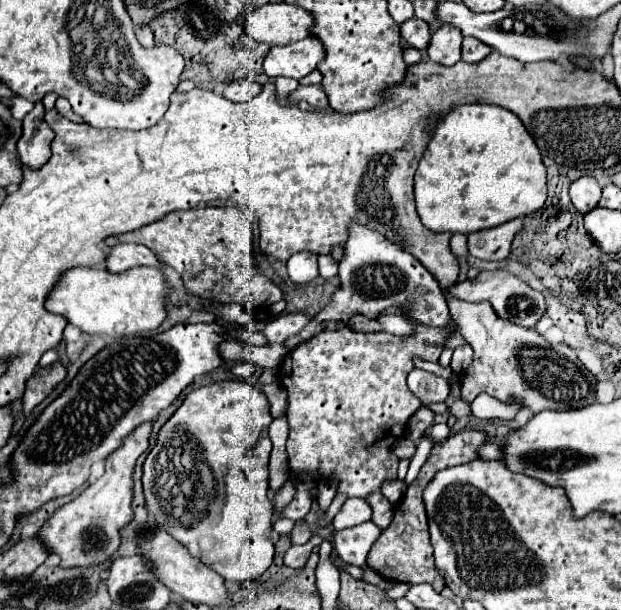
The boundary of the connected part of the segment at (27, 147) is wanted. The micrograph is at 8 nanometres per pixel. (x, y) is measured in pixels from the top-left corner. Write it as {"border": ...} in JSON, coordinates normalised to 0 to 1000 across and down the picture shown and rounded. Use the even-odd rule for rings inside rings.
{"border":[[[66,167],[37,193],[37,223],[27,233],[27,249],[34,269],[47,275],[66,275],[79,259],[79,236],[85,230],[85,213],[69,197],[72,177]]]}

